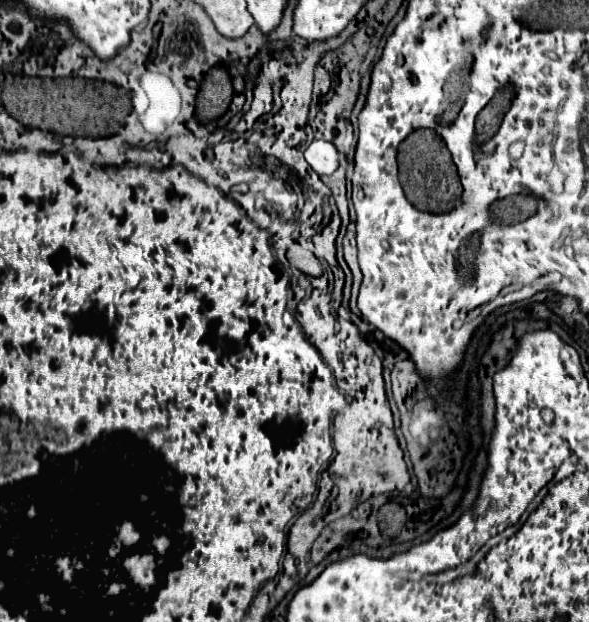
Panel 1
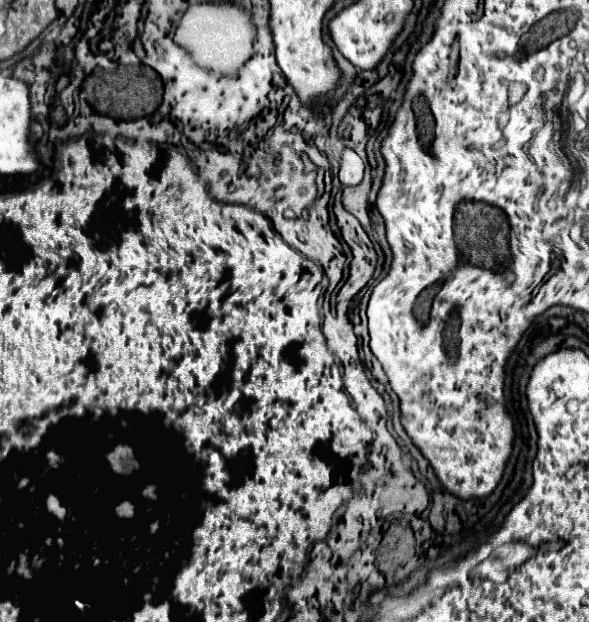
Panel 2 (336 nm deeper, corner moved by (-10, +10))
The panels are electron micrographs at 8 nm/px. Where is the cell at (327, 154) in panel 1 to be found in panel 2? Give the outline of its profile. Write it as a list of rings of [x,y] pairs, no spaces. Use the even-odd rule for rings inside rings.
[[[344,148],[342,150],[342,160],[340,160],[340,184],[342,186],[358,186],[362,182],[362,176],[364,176],[364,162],[362,158],[350,150],[350,148]]]

